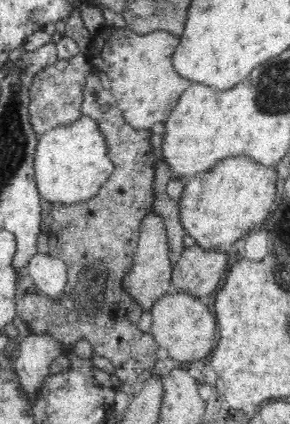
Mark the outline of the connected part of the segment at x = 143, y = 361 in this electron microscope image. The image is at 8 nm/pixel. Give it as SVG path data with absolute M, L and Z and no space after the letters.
M98 72L86 76L82 117L96 121L105 136L107 155L114 165L113 173L102 184L98 196L73 206L51 203L52 223L49 252L67 266L67 283L59 301L40 292L26 270L20 270L16 283L16 315L20 316L34 335L51 335L69 351L79 340L88 340L94 354L108 358L115 366L114 375L122 382L137 385L151 376L156 362L157 342L151 334L137 329L144 312L125 292L122 279L133 261L142 219L154 200L153 172L156 158L148 139L149 130L140 132L124 121L111 90L102 87Z

